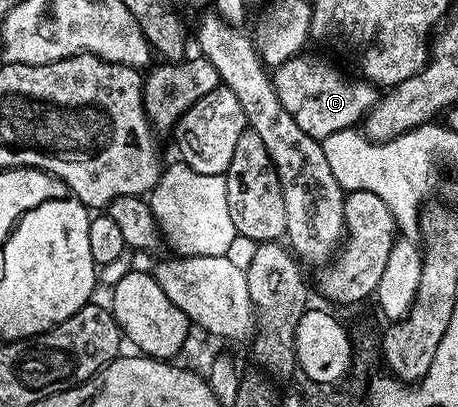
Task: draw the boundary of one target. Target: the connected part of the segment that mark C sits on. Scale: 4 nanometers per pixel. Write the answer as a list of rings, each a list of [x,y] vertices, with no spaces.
[[[305,55],[292,56],[272,73],[273,85],[279,94],[279,102],[283,102],[283,110],[299,122],[305,133],[319,141],[325,140],[327,134],[335,134],[335,130],[357,128],[377,104],[378,89],[364,78],[353,81],[351,77],[344,76],[321,56]]]

